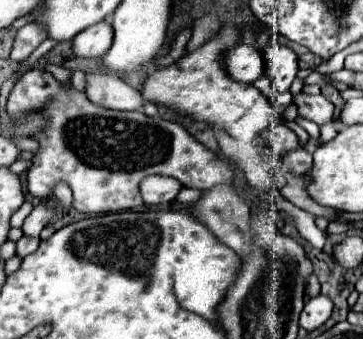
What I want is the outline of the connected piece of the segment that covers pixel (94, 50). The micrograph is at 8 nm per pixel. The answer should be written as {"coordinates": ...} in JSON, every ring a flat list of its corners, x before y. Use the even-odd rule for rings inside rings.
{"coordinates":[[105,20,81,30,73,38,73,52,75,56,83,58,101,58,113,44,113,26]]}

